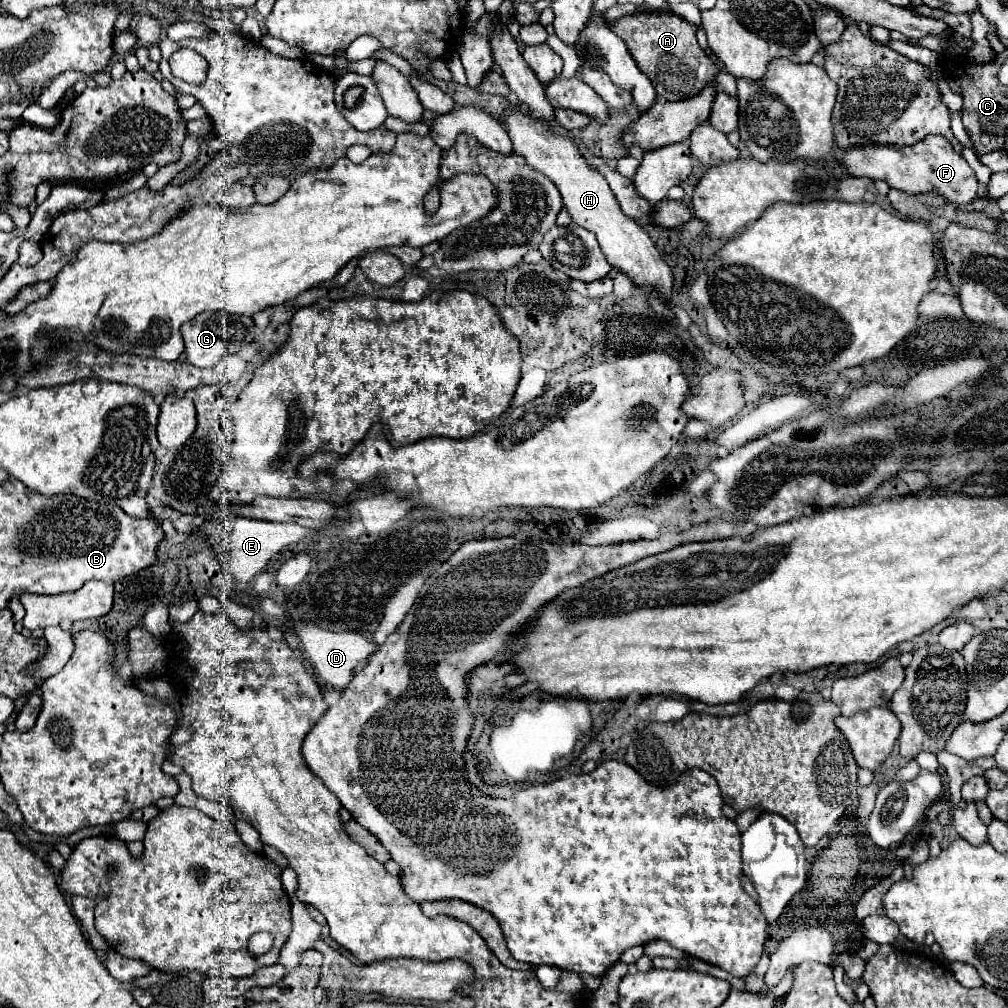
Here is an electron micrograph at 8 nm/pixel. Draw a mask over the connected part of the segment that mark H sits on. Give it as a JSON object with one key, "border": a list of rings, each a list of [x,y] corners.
{"border":[[[518,106],[518,108],[520,108],[518,112],[508,110],[504,114],[504,128],[510,134],[514,152],[524,156],[526,162],[534,170],[546,174],[556,184],[572,220],[578,226],[596,234],[600,248],[604,250],[608,262],[614,268],[628,274],[638,288],[648,286],[668,298],[672,294],[670,268],[662,262],[656,246],[652,244],[648,234],[636,224],[636,220],[628,218],[620,210],[620,204],[616,202],[616,198],[614,198],[608,182],[604,182],[602,174],[596,174],[596,170],[592,170],[588,166],[588,162],[584,162],[584,156],[580,154],[580,150],[576,150],[576,146],[572,146],[572,142],[568,142],[568,138],[556,138],[556,134],[548,134],[548,126],[544,126],[544,122],[526,118],[524,108],[522,106]]]}

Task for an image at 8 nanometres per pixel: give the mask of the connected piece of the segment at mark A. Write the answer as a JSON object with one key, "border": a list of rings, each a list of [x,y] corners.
{"border":[[[668,10],[622,16],[610,24],[610,30],[624,40],[636,66],[650,78],[660,100],[674,102],[692,98],[718,74],[718,66],[706,56],[696,40],[698,28]]]}

